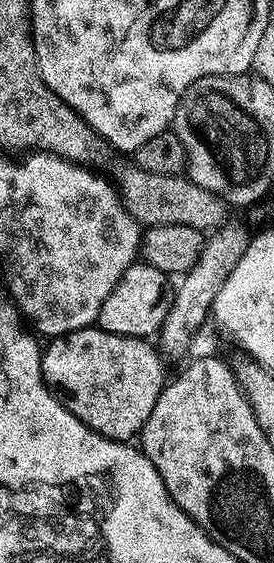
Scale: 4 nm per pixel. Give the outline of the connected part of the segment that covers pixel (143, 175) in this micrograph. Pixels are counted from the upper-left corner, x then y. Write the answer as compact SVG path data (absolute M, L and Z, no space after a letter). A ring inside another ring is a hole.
M129 164L120 170L118 193L124 207L134 216L141 227L165 226L166 224L182 224L186 228L194 228L201 232L212 232L225 225L225 202L218 196L206 192L206 188L198 188L186 176L175 174L151 174L142 167Z

